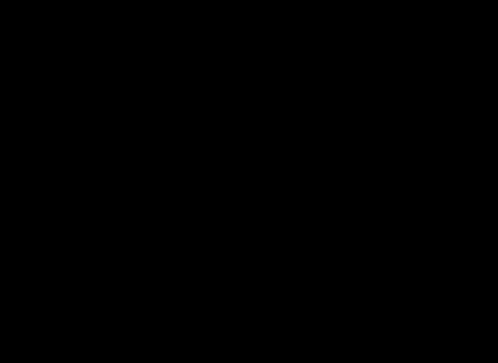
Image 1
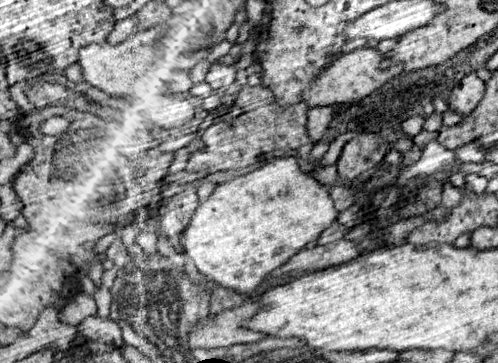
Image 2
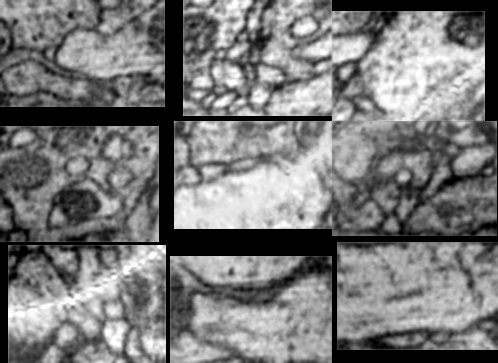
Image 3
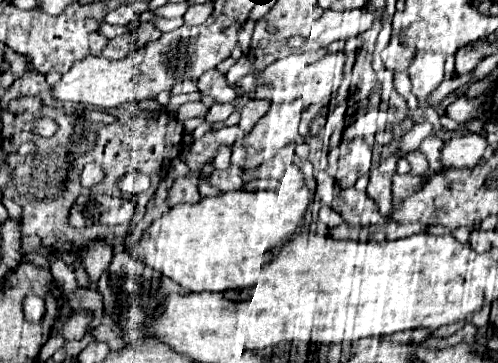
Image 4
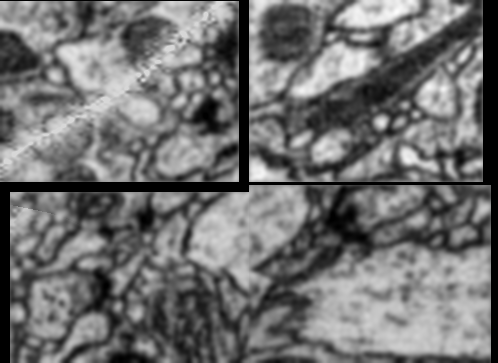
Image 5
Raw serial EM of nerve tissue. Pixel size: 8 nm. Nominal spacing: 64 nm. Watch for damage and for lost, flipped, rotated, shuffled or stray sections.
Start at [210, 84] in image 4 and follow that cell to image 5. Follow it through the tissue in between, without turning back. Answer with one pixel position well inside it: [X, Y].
[193, 80]

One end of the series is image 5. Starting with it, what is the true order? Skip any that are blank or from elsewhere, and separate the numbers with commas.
5, 2, 3, 4

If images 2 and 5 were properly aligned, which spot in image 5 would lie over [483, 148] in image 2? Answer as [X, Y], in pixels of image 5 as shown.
[452, 145]

